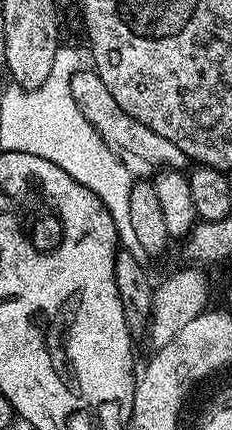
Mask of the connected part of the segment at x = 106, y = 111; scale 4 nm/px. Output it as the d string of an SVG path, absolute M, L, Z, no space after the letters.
M80 69L73 73L71 89L73 100L88 119L89 125L97 131L105 145L116 154L131 175L151 177L164 169L182 172L188 170L187 155L181 153L181 149L177 149L177 145L173 145L173 141L165 141L165 137L157 137L157 133L153 133L153 129L149 129L133 117L129 117L129 113L125 113L121 109L121 105L117 105L117 101L113 101L113 93L109 93L109 89L105 89L105 81L101 81L101 77L94 69L87 69L87 71Z

